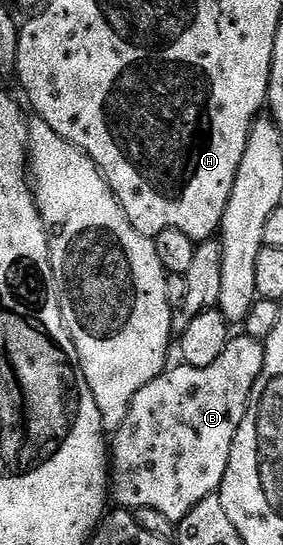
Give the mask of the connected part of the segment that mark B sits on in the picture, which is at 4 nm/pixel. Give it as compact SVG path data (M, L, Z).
M244 335L230 336L227 347L223 347L223 355L211 363L211 367L191 367L184 363L177 363L177 366L166 368L165 372L160 373L147 387L143 387L131 399L131 407L127 411L127 419L117 428L117 432L111 437L111 497L120 508L130 511L139 508L151 508L159 511L160 515L165 515L167 519L174 523L179 523L195 507L195 503L203 503L203 499L214 496L220 490L223 483L223 475L227 471L227 459L231 459L231 443L239 431L239 423L243 423L243 415L247 415L247 407L251 399L251 391L255 387L255 379L263 371L263 359L265 358L265 347L262 342L254 337Z

